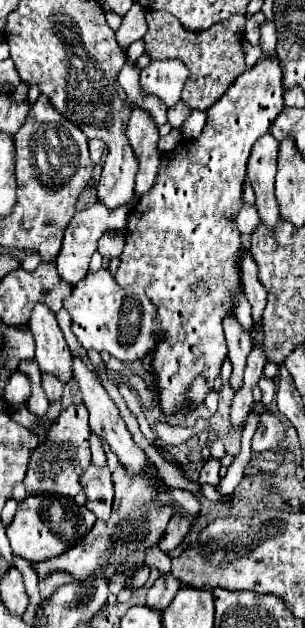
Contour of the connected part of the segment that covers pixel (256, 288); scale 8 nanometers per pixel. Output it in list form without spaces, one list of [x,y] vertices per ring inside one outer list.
[[[245,253],[241,259],[241,285],[243,285],[243,295],[251,303],[253,323],[257,323],[261,321],[261,313],[267,305],[267,293],[265,293],[265,287],[257,279],[257,265],[251,253]]]

